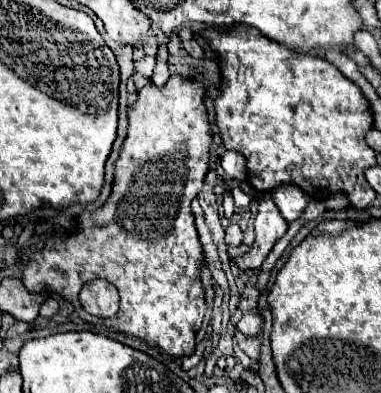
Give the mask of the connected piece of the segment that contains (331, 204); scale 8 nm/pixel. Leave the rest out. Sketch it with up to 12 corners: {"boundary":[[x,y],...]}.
{"boundary":[[342,193],[326,200],[327,210],[342,210],[350,205]]}

